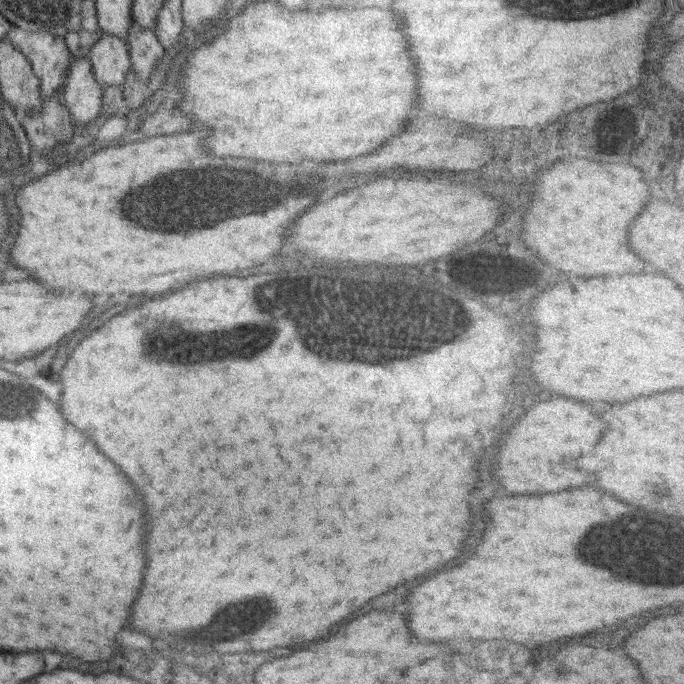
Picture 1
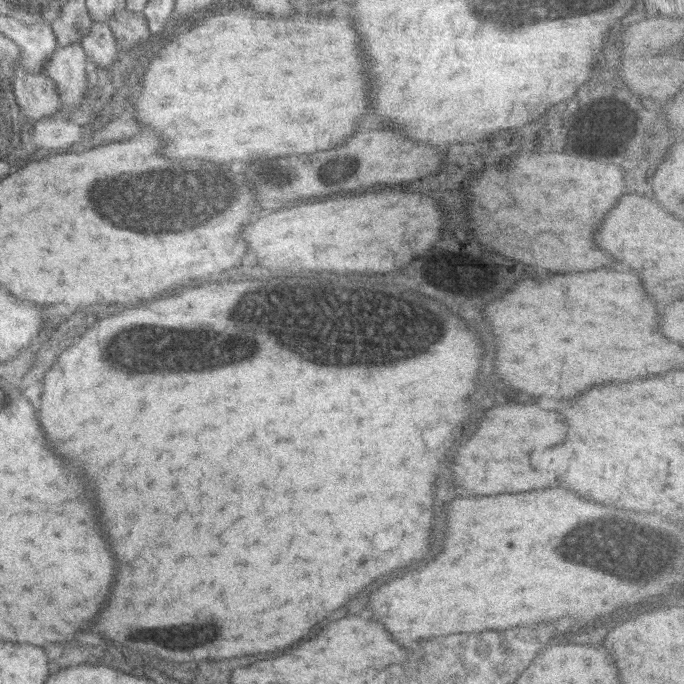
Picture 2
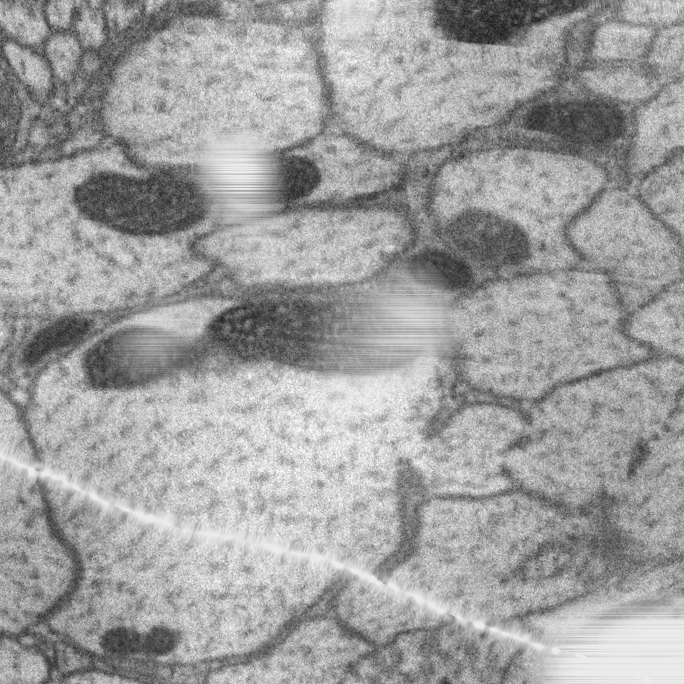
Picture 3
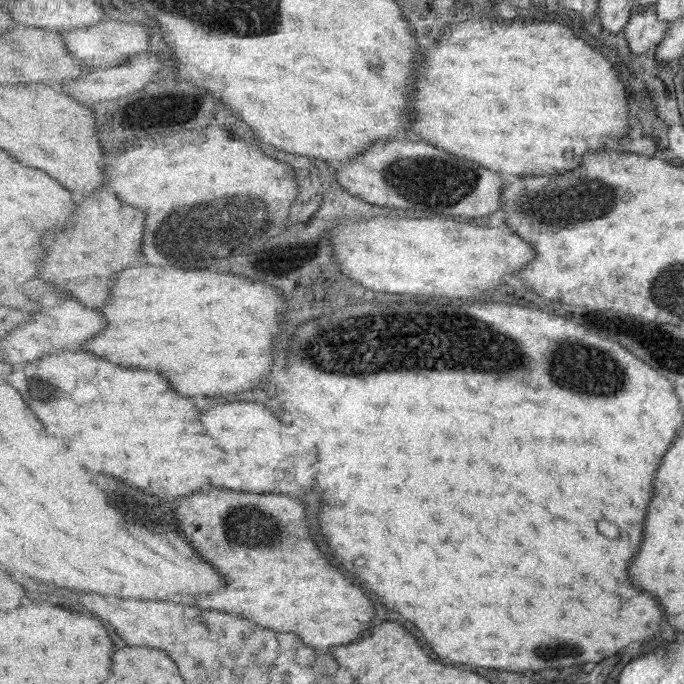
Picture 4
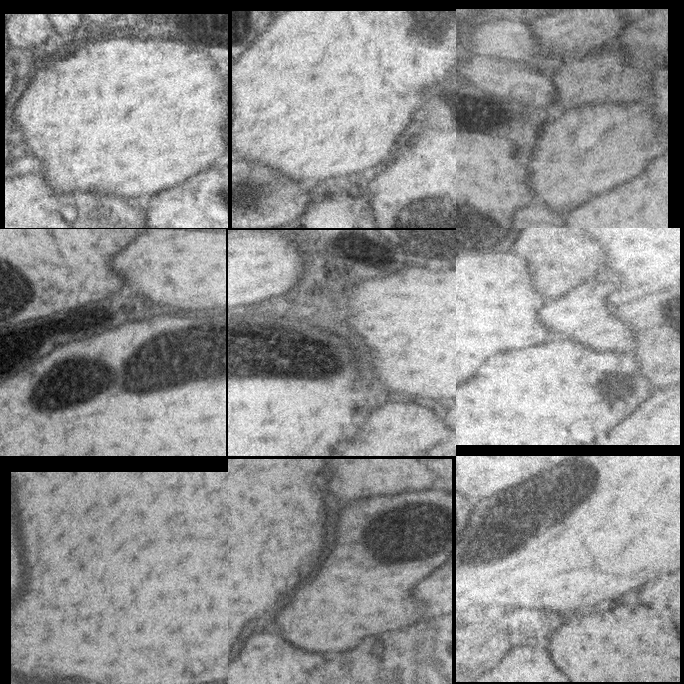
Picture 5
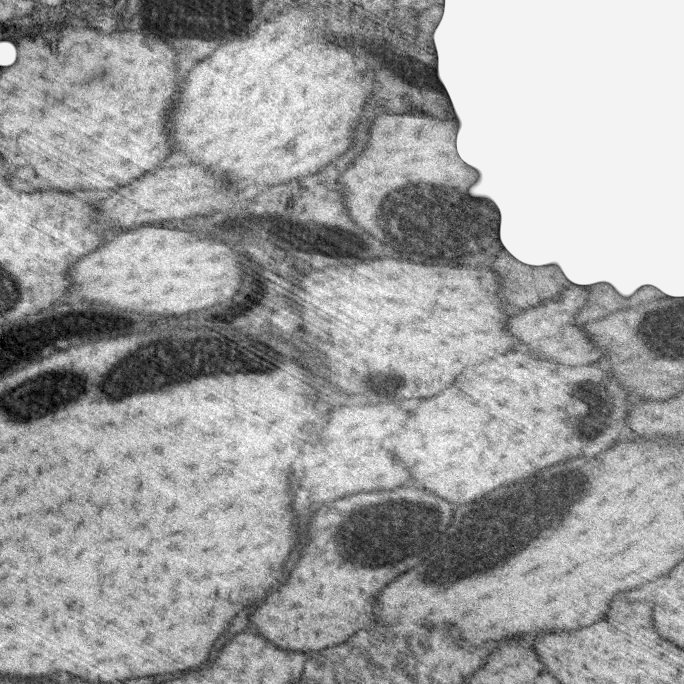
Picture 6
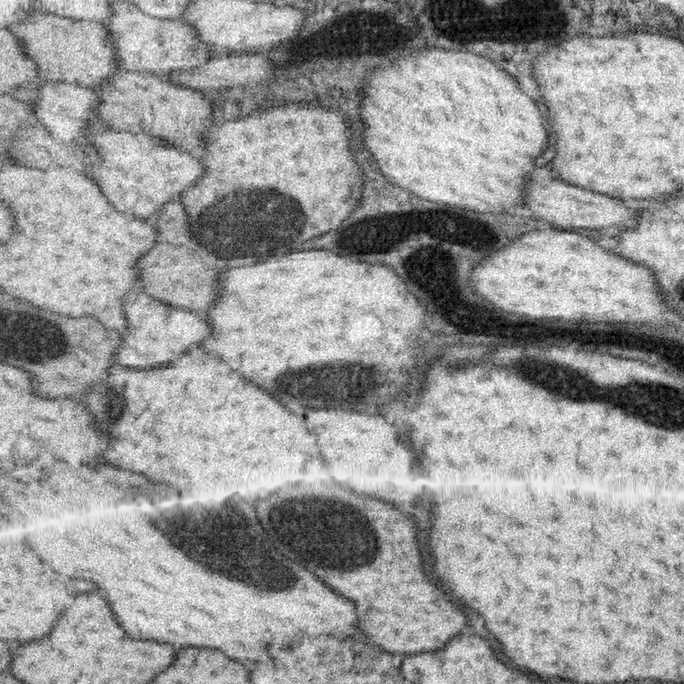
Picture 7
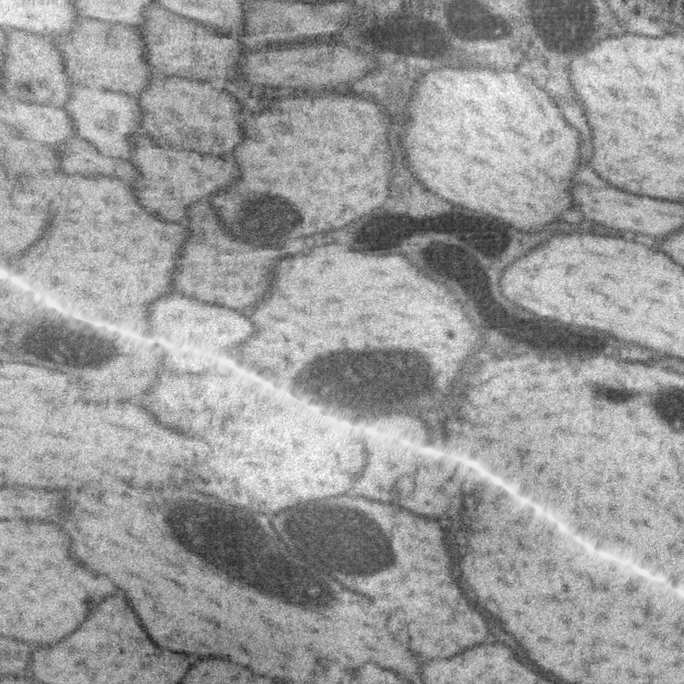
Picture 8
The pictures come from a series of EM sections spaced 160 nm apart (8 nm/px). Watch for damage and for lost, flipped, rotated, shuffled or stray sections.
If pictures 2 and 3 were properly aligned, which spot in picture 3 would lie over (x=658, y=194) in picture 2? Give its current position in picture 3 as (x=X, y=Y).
(x=664, y=196)

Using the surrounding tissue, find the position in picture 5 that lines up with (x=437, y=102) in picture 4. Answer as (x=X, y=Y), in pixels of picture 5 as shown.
(x=250, y=113)

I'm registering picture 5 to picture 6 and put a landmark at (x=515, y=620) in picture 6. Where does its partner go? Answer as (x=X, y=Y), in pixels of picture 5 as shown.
(x=511, y=618)

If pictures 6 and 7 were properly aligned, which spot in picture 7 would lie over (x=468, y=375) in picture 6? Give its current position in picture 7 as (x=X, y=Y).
(x=208, y=375)

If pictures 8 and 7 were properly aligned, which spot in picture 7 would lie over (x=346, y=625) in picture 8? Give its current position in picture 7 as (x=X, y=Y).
(x=347, y=622)

